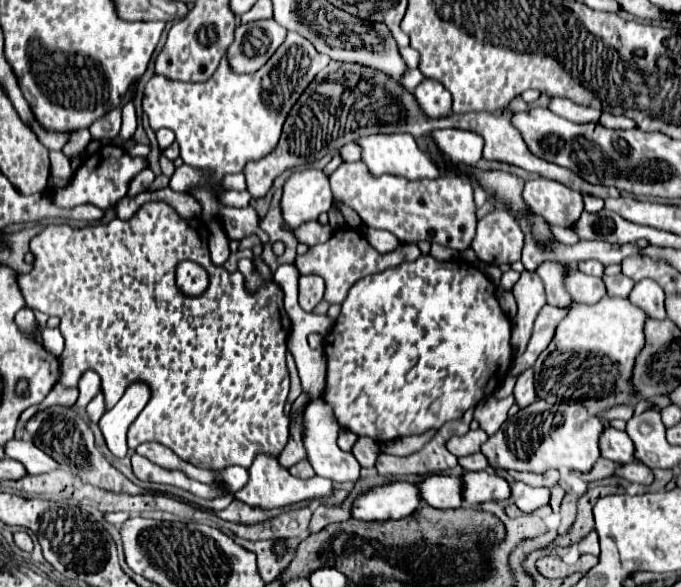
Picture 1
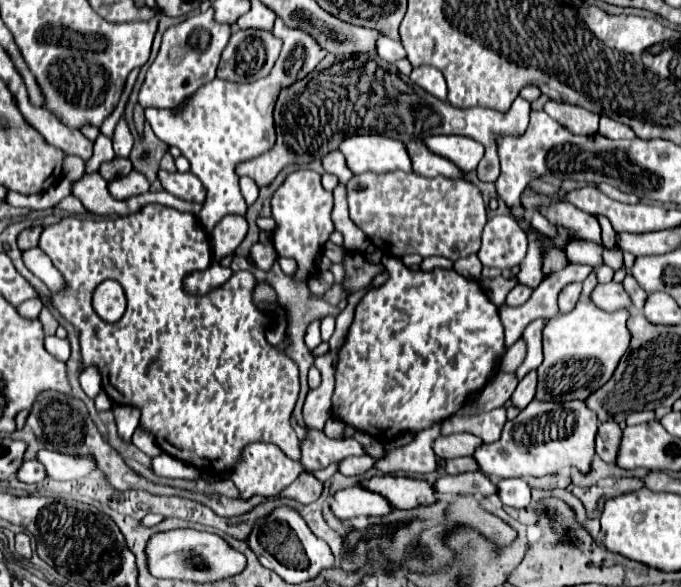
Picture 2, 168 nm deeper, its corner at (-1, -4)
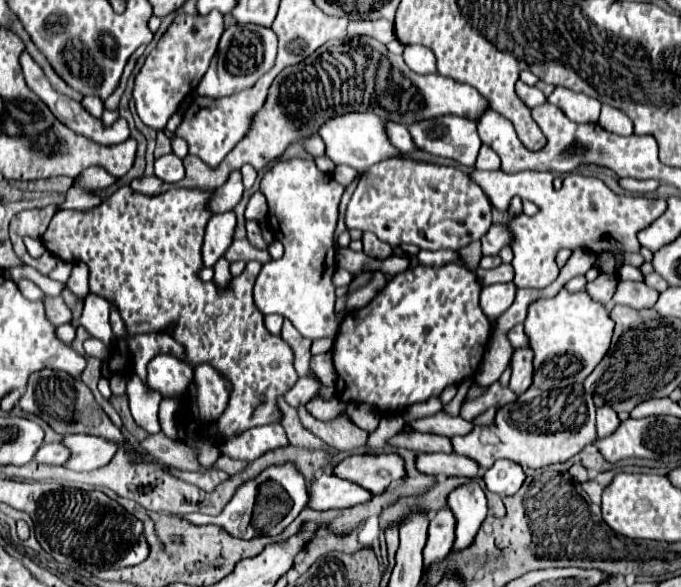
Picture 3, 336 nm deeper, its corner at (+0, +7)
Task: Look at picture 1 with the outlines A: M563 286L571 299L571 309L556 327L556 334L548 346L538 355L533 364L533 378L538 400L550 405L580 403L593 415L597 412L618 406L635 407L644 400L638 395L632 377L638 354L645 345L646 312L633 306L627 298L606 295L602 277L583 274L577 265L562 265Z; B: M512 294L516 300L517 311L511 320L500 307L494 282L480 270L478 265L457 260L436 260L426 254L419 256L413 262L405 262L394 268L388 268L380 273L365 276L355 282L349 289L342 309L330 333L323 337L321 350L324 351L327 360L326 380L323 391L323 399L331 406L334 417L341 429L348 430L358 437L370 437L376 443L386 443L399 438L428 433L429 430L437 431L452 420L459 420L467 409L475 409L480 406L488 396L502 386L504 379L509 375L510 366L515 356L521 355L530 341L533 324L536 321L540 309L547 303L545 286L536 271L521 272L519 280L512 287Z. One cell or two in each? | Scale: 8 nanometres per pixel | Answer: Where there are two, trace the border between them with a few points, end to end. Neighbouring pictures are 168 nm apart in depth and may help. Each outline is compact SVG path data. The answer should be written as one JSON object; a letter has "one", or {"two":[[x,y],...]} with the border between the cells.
{"A":{"two":[[605,295],[591,304],[575,303],[571,305]]},"B":{"two":[[512,320],[510,346],[515,355]]}}

